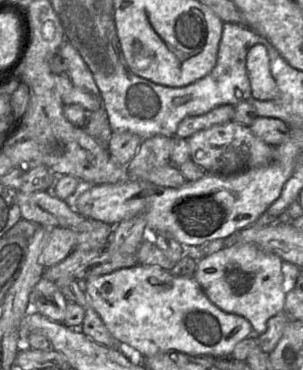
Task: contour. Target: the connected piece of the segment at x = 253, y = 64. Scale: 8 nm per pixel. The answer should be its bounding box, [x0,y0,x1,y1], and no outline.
[246,45,278,101]

